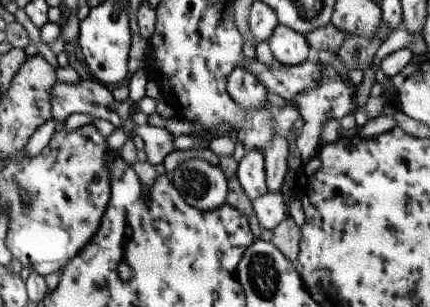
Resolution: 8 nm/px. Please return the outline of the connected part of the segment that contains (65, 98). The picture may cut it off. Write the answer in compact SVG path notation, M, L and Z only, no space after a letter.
M83 80L71 85L57 81L51 87L52 116L64 122L72 114L91 114L92 118L107 120L113 126L123 124L117 113L117 101L105 85Z

